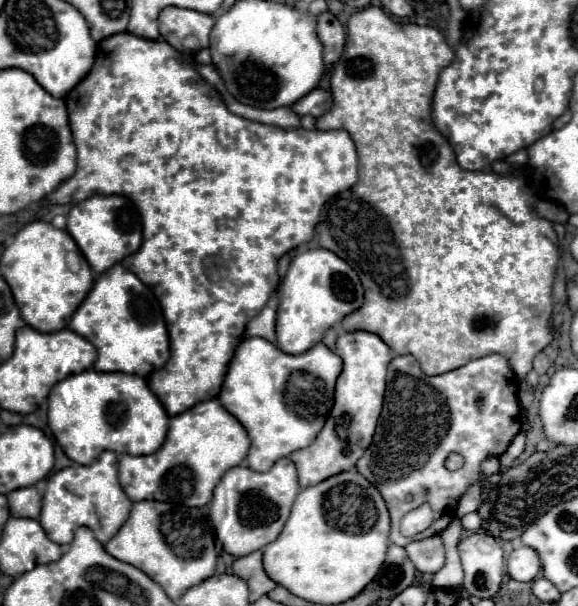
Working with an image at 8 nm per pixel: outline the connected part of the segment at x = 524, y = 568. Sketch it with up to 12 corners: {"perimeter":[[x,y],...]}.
{"perimeter":[[519,545],[509,555],[511,579],[533,581],[541,571],[535,549]]}

